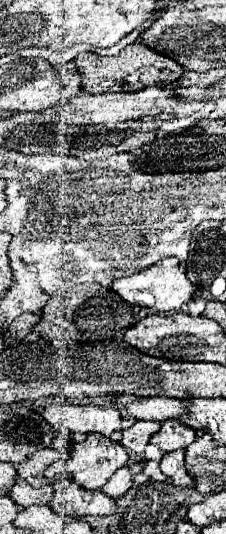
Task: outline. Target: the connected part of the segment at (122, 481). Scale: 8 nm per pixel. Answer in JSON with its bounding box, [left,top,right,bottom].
[103,463,143,499]

